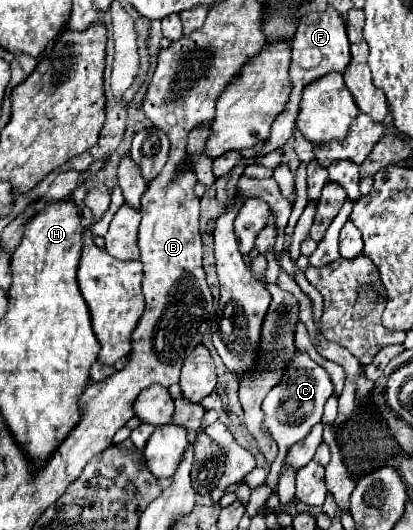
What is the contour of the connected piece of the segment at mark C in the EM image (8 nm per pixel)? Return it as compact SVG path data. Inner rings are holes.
M296 350L292 360L286 364L282 380L268 392L268 396L262 402L262 412L264 412L264 422L262 430L270 434L270 438L278 444L278 458L272 463L271 470L266 478L266 484L278 491L278 472L281 469L284 456L288 454L290 446L300 442L322 418L322 408L326 400L332 396L334 386L330 382L328 372L314 362L306 352Z

